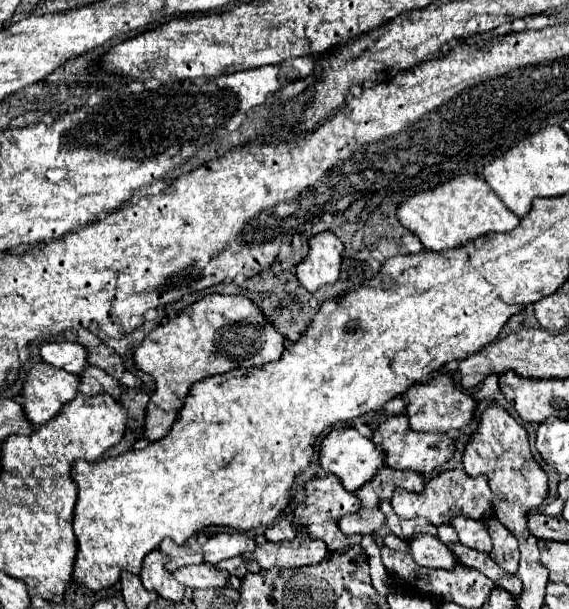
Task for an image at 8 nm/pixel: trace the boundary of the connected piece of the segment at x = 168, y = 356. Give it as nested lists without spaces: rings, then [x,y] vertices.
[[[205,295],[203,299],[195,301],[193,305],[185,307],[173,321],[167,321],[159,327],[155,327],[143,343],[133,353],[137,369],[153,375],[155,379],[155,391],[147,403],[147,415],[145,415],[145,427],[141,437],[147,441],[157,441],[165,437],[181,409],[181,403],[185,403],[187,391],[193,383],[203,381],[211,375],[229,373],[237,367],[261,367],[269,361],[277,361],[283,353],[283,341],[285,337],[279,335],[279,331],[263,319],[263,313],[259,307],[255,307],[247,297],[243,295]]]

